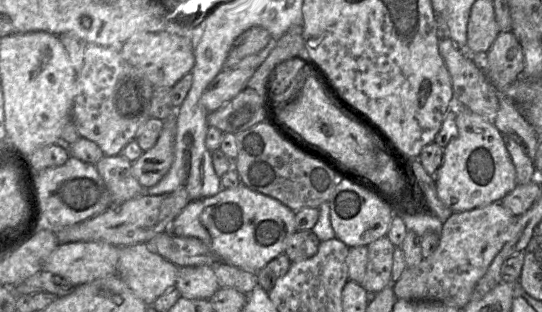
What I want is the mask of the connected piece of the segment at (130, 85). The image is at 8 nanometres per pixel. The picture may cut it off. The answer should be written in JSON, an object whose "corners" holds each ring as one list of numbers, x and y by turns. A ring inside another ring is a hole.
{"corners":[[87,45,83,67,76,73,71,121,79,136,95,142,104,155,119,155,150,118,153,90,151,82,121,57,116,46]]}

